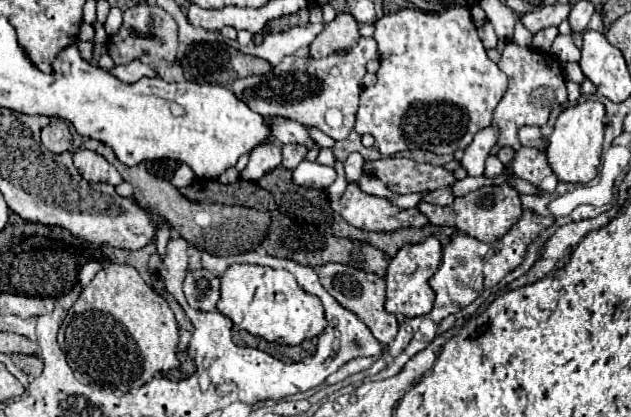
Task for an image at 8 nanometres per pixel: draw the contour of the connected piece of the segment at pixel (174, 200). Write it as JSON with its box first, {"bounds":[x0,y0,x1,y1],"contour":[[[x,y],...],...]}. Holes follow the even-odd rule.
{"bounds":[96,143,272,253],"contour":[[[100,143],[96,149],[100,155],[104,155],[124,177],[124,181],[128,181],[134,187],[134,199],[136,203],[150,211],[154,217],[164,217],[172,229],[178,231],[178,235],[182,239],[186,239],[190,245],[194,245],[196,249],[206,249],[208,253],[246,253],[246,251],[254,251],[254,241],[264,241],[272,215],[270,211],[258,211],[258,209],[248,209],[248,207],[230,207],[230,205],[220,205],[220,203],[212,203],[212,205],[204,205],[204,203],[196,203],[186,199],[170,181],[158,179],[154,175],[148,173],[148,169],[144,167],[144,163],[136,165],[136,167],[128,167],[124,163],[120,163],[114,155],[114,151]],[[258,225],[266,225],[266,229],[262,229],[264,233],[258,233]]]}

